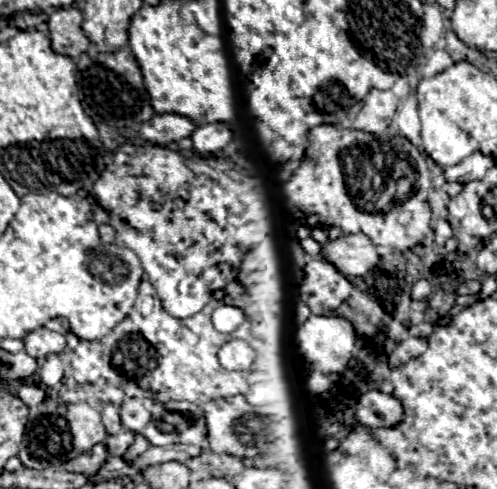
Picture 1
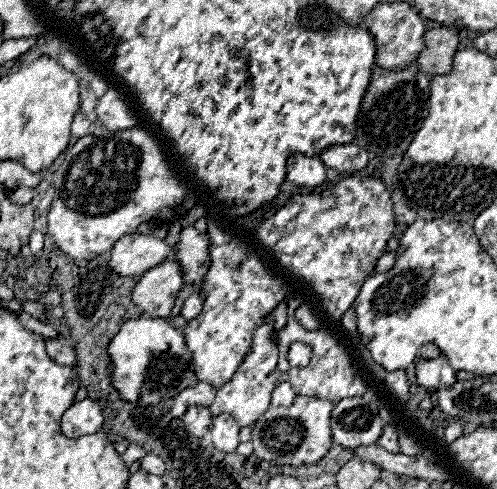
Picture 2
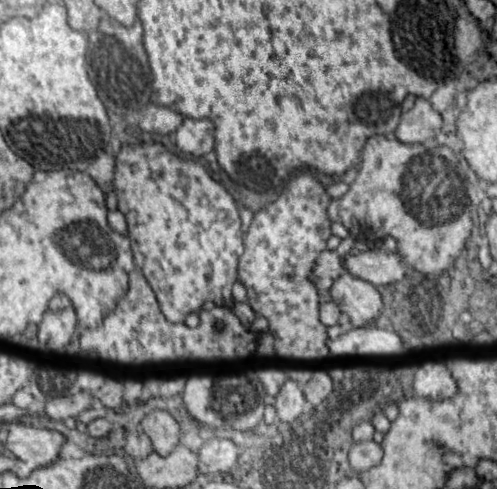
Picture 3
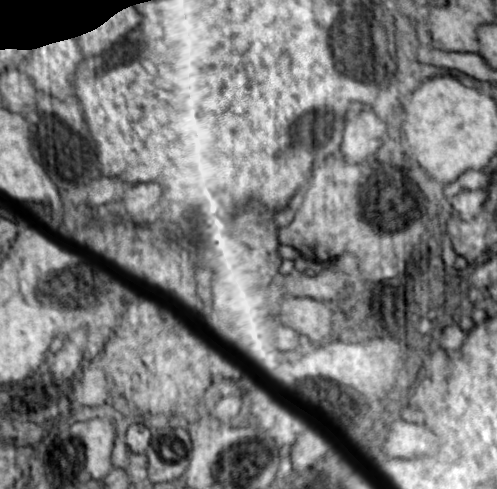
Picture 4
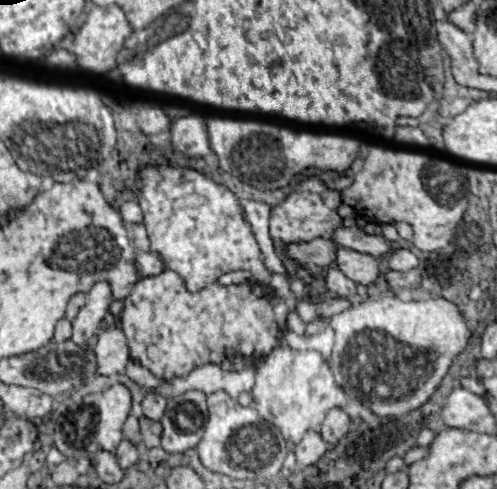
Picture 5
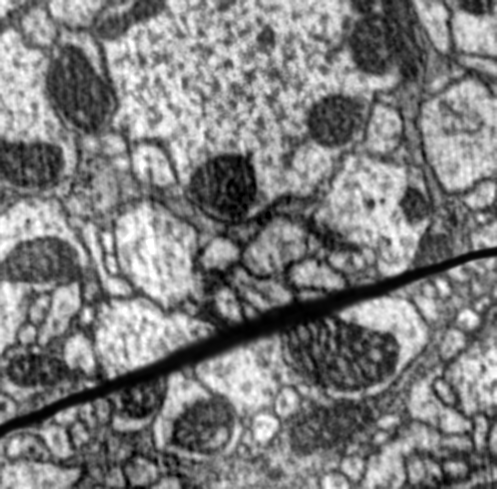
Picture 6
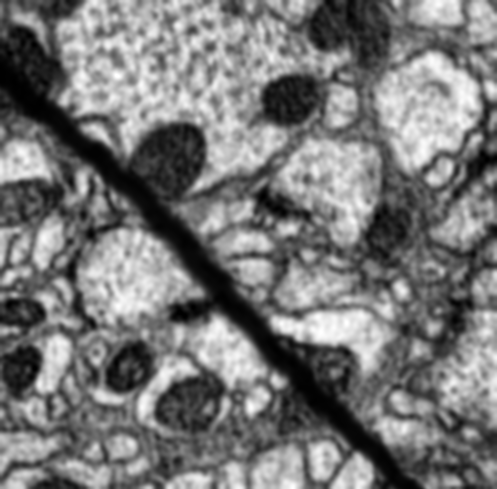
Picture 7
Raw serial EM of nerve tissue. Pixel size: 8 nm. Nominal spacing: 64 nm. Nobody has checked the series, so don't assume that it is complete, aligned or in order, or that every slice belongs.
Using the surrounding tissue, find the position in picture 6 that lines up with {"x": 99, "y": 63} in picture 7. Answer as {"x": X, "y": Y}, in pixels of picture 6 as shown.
{"x": 144, "y": 91}

